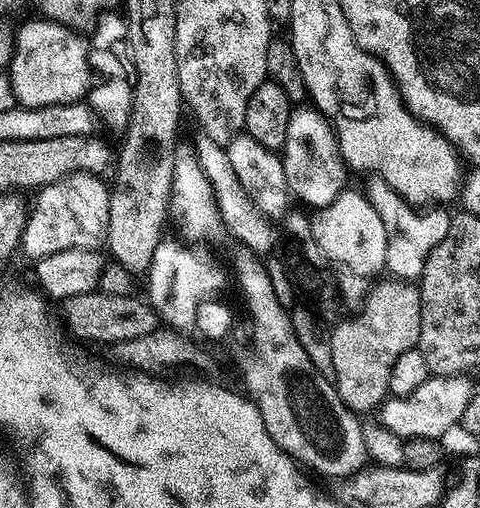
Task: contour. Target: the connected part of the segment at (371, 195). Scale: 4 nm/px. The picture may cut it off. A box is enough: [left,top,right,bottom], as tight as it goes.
[365,178,451,281]

